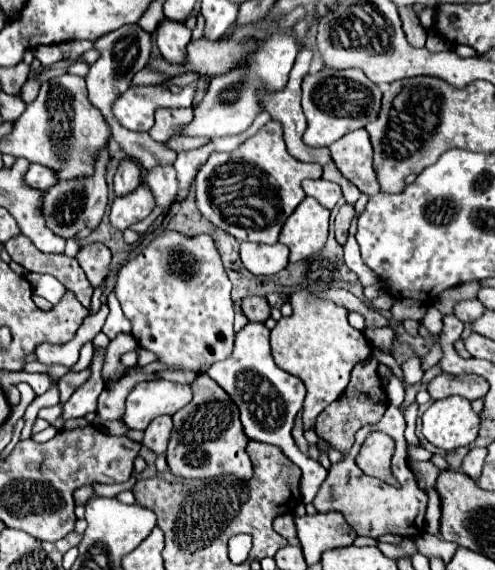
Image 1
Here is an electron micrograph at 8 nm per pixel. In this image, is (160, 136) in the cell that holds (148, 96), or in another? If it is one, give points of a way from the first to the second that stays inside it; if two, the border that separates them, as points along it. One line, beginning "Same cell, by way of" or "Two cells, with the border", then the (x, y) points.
Two cells, with the border (148, 132), (155, 123), (155, 112), (160, 107), (169, 107), (170, 109), (180, 107), (191, 107)

